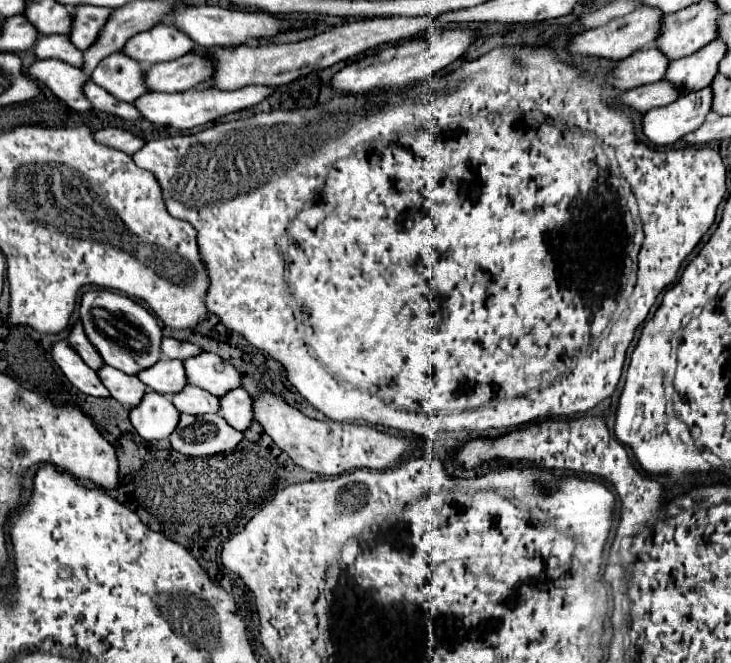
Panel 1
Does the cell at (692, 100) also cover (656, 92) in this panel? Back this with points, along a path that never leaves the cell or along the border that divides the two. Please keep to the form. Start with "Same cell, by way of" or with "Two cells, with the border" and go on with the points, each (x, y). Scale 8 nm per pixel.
Two cells, with the border (644, 114), (648, 113), (651, 109), (669, 106), (671, 103), (674, 103), (677, 99), (680, 99), (682, 92)

